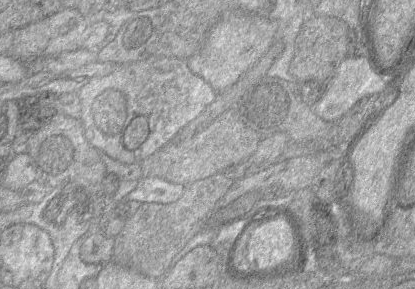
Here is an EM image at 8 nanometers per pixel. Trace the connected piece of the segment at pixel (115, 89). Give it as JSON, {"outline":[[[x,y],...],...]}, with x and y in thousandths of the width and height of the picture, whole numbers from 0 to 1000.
{"outline":[[[361,197],[282,225],[277,246],[224,270],[186,322],[207,481],[241,529],[299,567],[337,567],[414,491],[523,332],[504,287],[458,246],[448,208]]]}

